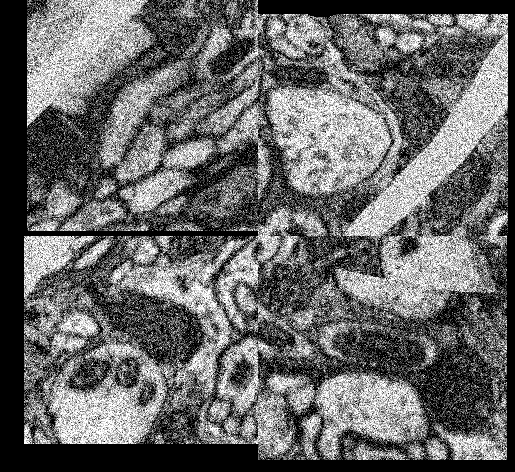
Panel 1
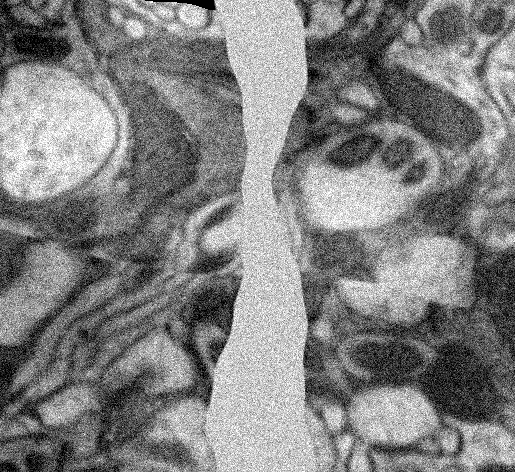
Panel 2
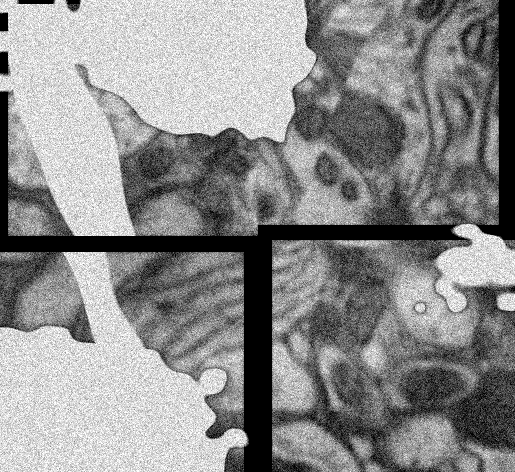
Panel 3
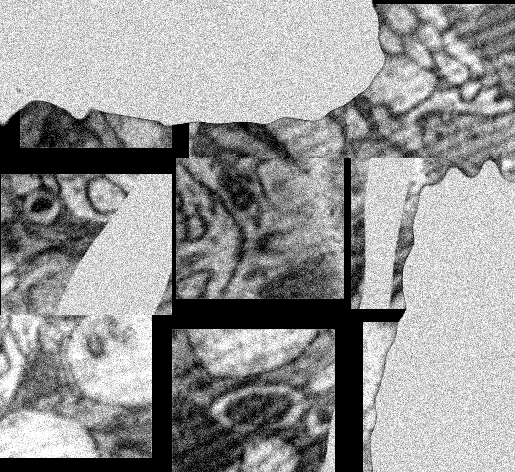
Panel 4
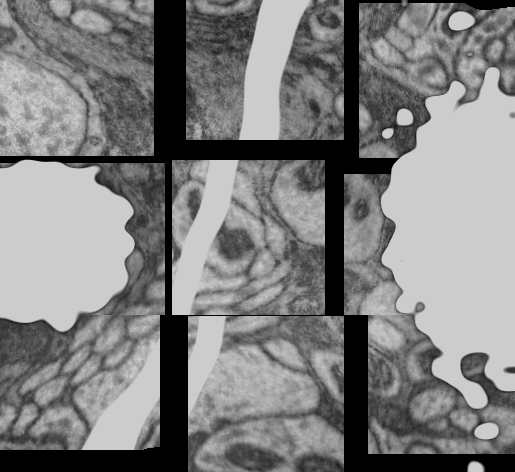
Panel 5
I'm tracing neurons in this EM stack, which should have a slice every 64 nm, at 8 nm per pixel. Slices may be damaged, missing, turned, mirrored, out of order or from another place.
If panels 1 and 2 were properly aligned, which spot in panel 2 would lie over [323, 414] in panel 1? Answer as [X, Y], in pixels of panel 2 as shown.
[352, 434]

